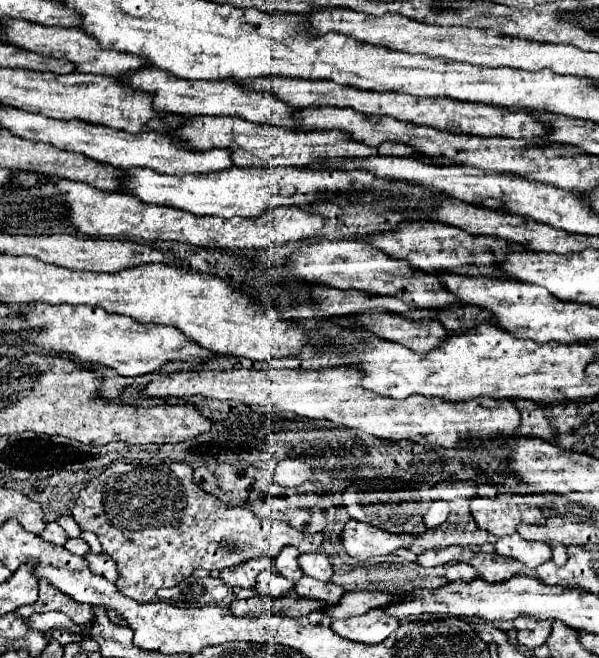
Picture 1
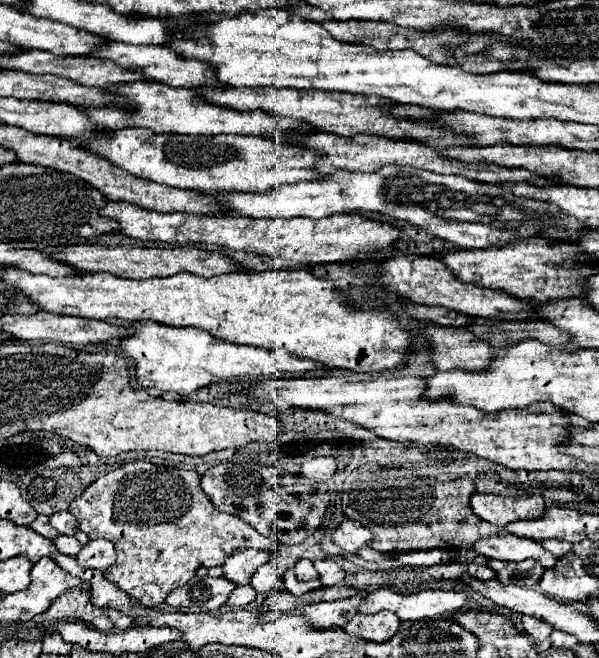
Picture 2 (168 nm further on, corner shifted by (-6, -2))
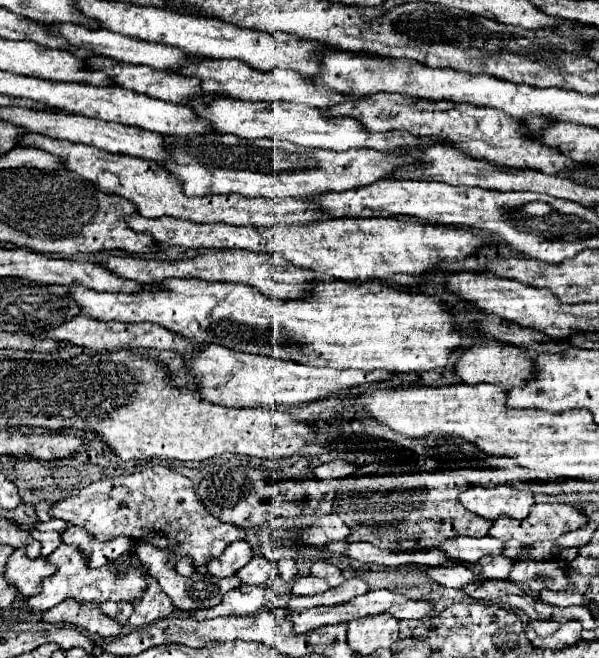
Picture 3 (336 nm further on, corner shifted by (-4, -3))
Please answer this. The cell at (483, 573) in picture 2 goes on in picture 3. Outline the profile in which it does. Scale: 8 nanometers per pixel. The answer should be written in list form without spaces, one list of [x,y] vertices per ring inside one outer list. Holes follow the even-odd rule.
[[[483,557],[477,563],[479,571],[489,579],[507,579],[511,573],[511,559],[509,557]]]

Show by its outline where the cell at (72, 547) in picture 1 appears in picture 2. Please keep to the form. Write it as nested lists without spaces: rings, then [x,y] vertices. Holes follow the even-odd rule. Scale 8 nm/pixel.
[[[59,536],[55,540],[55,546],[61,548],[63,554],[71,554],[71,556],[77,556],[77,550],[81,548],[81,544],[79,544],[79,540],[75,536]]]

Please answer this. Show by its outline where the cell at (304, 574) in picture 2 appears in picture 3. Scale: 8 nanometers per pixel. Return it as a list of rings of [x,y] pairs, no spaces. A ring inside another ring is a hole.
[[[307,575],[307,577],[295,579],[291,593],[293,595],[317,595],[317,593],[325,593],[327,589],[329,585],[323,579],[315,579],[313,575]]]

